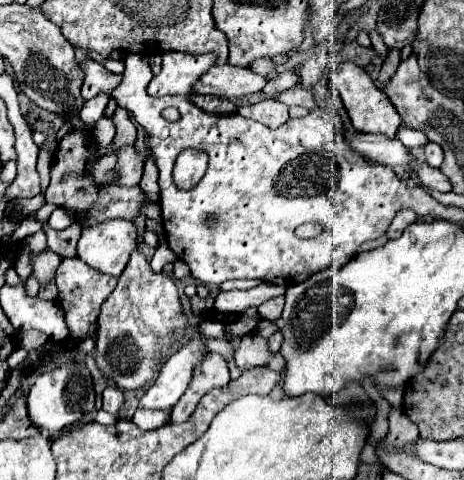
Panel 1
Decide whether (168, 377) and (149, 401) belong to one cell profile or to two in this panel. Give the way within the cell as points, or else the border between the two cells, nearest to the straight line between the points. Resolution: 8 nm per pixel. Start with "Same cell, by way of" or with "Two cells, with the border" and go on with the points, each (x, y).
Same cell, by way of (159, 391)

